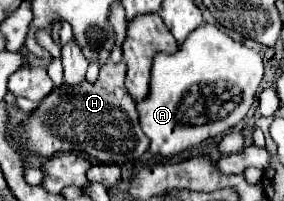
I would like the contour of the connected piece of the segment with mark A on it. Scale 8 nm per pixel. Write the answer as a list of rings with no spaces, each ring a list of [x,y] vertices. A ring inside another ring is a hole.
[[[204,23],[194,29],[194,33],[190,33],[184,43],[180,43],[180,49],[176,53],[158,53],[152,61],[150,73],[150,91],[142,101],[136,101],[140,127],[150,139],[148,151],[168,157],[198,147],[208,139],[222,137],[228,129],[232,129],[246,117],[262,81],[262,57],[254,49],[248,49],[246,45],[234,41],[214,25]]]

